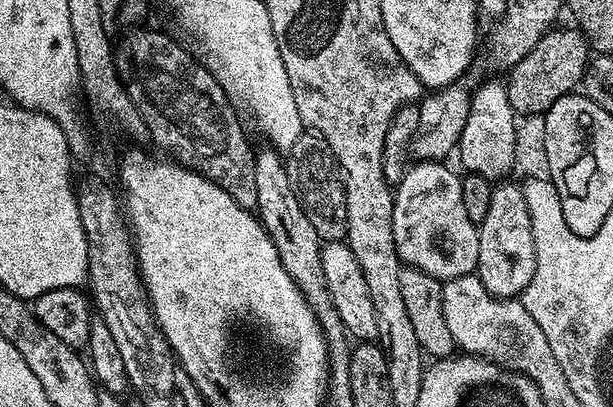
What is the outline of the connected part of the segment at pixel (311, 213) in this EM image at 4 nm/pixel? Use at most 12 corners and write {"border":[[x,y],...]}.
{"border":[[303,130],[284,162],[326,243],[345,240],[346,188],[326,138]]}

